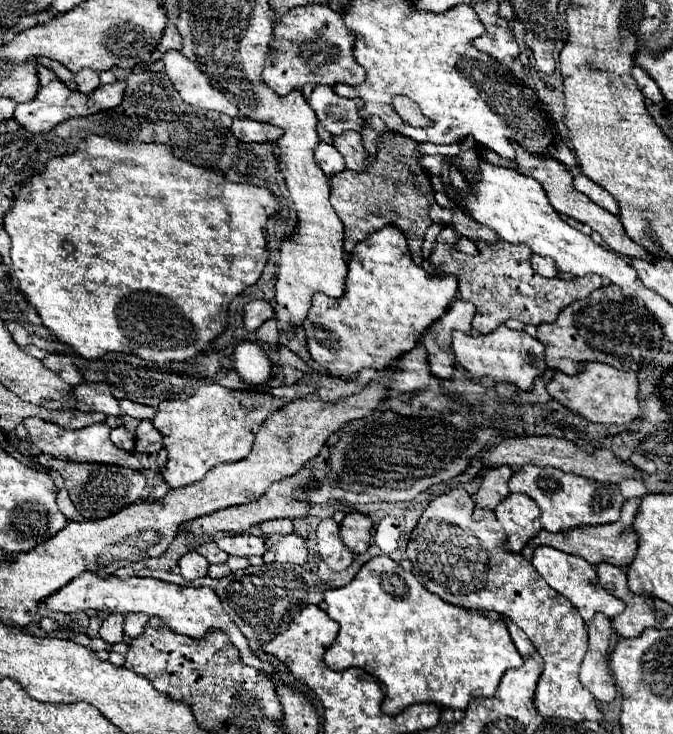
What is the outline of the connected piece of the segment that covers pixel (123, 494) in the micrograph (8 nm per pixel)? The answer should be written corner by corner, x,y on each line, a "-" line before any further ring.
38,456
38,462
42,466
50,466
52,470
60,472
64,478
66,490
76,506
76,510
86,518
86,520
98,520
98,518
108,518
122,510
124,506
136,502
146,486
146,480
140,472
134,472
130,468
122,466
106,466
106,464
74,464
74,462
64,462
56,460
52,456

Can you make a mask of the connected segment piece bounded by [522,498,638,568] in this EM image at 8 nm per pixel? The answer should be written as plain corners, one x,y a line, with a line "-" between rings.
638,498
634,500
628,500
624,506
622,506
622,518
626,516
626,522
624,520
618,520
618,522
612,522
612,524
602,524
602,526
592,526
592,528
576,528
576,530
562,530
562,532
546,532
546,530
540,530
522,550
522,556
526,560
532,558
532,552
534,548
546,544
546,546
552,546
556,550
562,550
562,552
568,552
568,554
576,554
576,556
582,556
586,562
590,562
592,566
600,564
600,562
608,562
608,564
614,564
618,568
624,568
632,562
634,554
636,554
636,536
632,532
632,518
638,510

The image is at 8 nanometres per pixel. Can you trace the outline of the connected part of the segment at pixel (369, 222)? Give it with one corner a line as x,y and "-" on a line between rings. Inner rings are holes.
384,132
376,138
378,152
368,154
364,162
368,162
368,168
362,172
354,170
342,170
340,174
334,174
330,178
332,194
330,202
340,214
340,220
344,222
344,250
352,252
358,242
362,242
372,232
380,230
386,224
396,224
406,236
410,254
416,264
422,264
422,240
430,220
430,206
434,200
434,188
430,184
430,174
424,166
420,166
420,158
424,154
418,152
418,144
402,134

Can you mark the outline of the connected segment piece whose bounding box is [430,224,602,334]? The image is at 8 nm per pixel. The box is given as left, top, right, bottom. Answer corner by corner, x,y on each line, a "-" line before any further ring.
448,224
440,232
434,244
430,262
436,270
442,270
458,278
460,298
476,306
472,328
476,328
482,334
492,332
508,318
516,318
524,324
534,324
534,326
542,322
554,322
564,306
586,298
590,292
602,286
602,278
597,275
584,276
584,278
544,278
536,274
528,266
528,252
532,250
524,244
510,244
504,240
496,244
478,242
476,246
480,250
480,256
468,256
454,250
456,240
458,240
458,232
454,230
452,224

